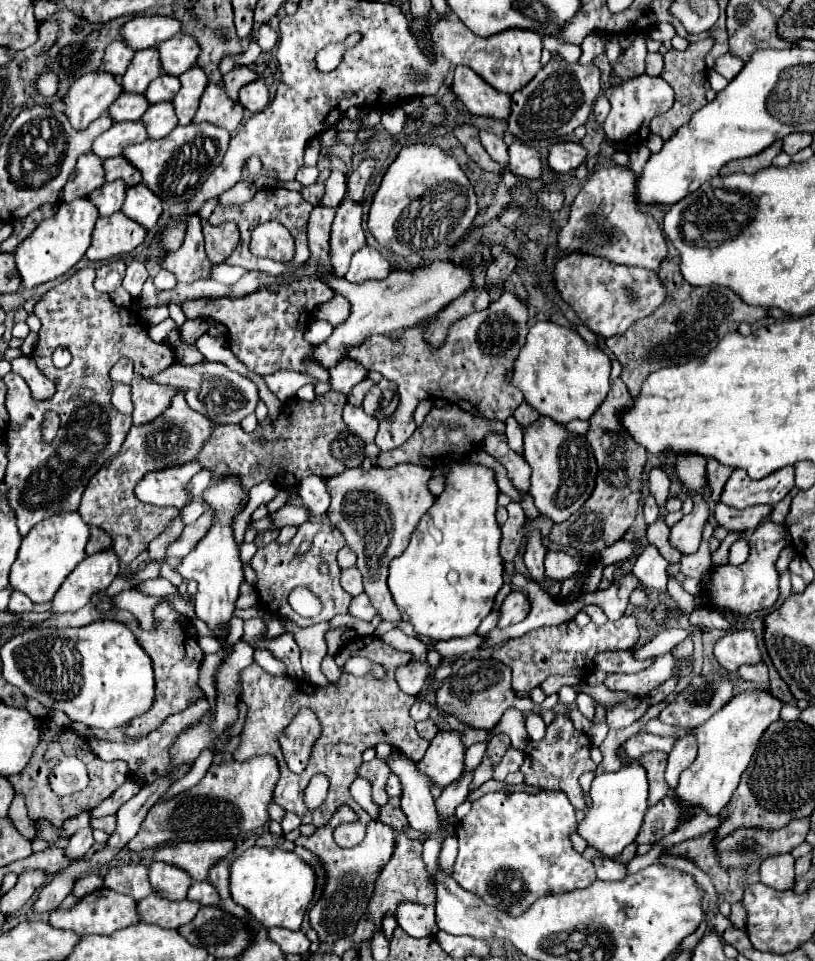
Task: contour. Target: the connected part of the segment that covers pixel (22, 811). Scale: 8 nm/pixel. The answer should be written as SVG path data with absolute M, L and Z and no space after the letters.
M16 794L8 811L8 817L19 832L28 840L36 837L34 822L27 815L23 796Z

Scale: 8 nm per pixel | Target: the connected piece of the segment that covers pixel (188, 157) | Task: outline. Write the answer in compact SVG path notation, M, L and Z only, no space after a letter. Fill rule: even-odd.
M189 124L177 126L169 136L161 140L145 140L141 144L133 144L125 148L123 156L137 168L143 176L147 188L161 198L165 204L189 204L193 200L199 186L207 180L209 172L221 164L221 156L225 156L231 134L213 124Z

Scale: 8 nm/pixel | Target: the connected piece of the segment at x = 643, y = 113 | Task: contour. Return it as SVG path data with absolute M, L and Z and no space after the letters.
M639 76L633 80L627 80L623 84L619 84L617 88L609 88L605 92L605 96L611 102L611 112L603 124L603 130L607 136L611 136L615 142L619 144L639 144L643 140L647 140L647 136L651 134L649 124L657 114L667 112L673 106L673 88L661 78L653 78L653 76Z

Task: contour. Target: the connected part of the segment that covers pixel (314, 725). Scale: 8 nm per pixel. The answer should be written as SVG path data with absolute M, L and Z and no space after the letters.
M301 708L291 724L281 732L277 742L283 748L283 756L291 772L299 774L305 770L313 744L321 736L321 722L317 720L315 712L309 708Z

